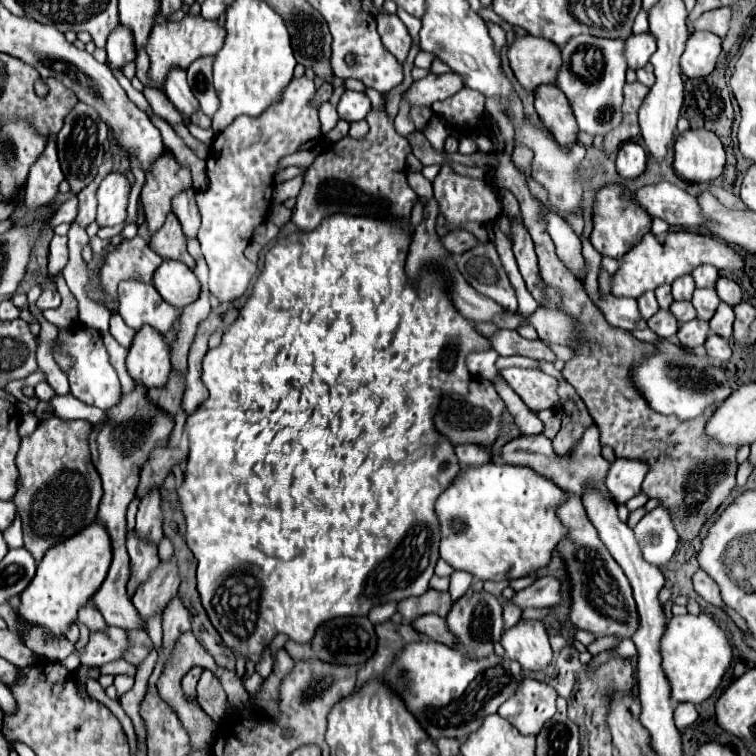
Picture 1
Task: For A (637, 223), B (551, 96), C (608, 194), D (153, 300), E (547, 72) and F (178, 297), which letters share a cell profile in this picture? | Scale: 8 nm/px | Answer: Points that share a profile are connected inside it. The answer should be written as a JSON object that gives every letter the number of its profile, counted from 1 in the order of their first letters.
{"A":1,"B":2,"C":1,"D":3,"E":4,"F":5}

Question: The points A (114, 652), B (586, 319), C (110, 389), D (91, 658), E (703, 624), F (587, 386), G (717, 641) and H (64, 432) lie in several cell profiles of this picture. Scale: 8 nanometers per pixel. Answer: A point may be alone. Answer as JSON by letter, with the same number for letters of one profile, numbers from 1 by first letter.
{"A":1,"B":2,"C":3,"D":1,"E":4,"F":2,"G":4,"H":5}

